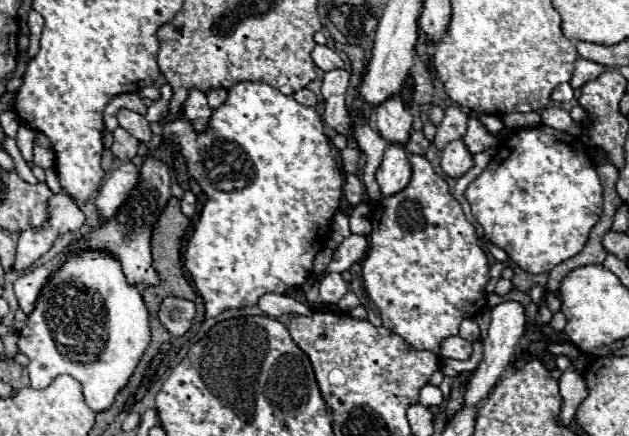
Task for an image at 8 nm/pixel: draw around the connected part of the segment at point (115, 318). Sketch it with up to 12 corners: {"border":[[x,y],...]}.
{"border":[[73,249],[19,331],[35,389],[109,409],[151,329],[105,249]]}

